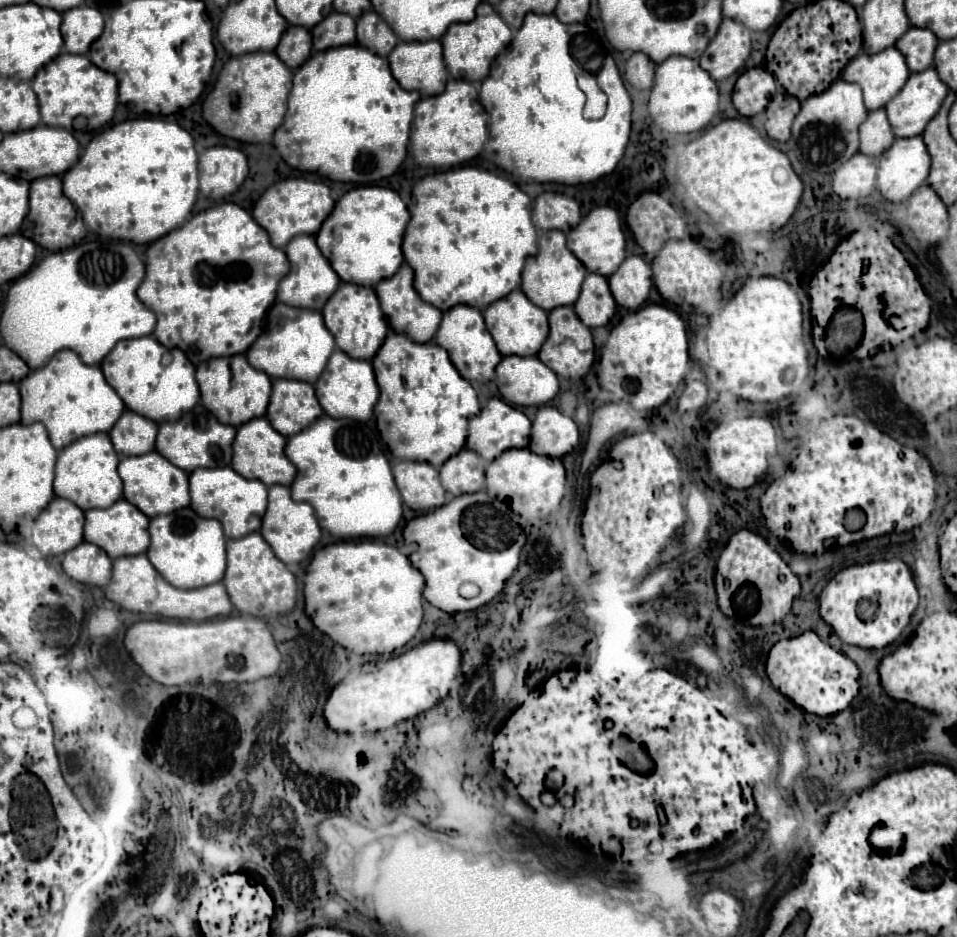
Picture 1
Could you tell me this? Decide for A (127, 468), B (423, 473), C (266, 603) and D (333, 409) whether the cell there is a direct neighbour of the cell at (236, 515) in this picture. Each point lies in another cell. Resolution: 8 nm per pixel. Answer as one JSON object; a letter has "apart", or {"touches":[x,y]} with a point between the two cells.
{"A":{"touches":[188,490]},"B":"apart","C":{"touches":[241,536]},"D":"apart"}

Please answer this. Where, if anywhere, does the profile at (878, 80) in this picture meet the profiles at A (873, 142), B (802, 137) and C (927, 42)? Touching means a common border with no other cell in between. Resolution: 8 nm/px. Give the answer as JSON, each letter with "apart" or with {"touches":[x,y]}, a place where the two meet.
{"A":{"touches":[875,109]},"B":{"touches":[860,88]},"C":{"touches":[903,56]}}

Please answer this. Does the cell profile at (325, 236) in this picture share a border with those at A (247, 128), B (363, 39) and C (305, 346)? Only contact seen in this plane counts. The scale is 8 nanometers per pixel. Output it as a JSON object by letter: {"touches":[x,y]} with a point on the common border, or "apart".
{"A":"apart","B":"apart","C":"apart"}

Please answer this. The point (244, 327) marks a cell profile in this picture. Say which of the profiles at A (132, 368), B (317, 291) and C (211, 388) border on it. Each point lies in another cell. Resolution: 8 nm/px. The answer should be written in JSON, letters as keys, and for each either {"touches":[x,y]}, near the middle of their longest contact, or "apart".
{"A":{"touches":[174,347]},"B":{"touches":[284,275]},"C":{"touches":[220,356]}}

